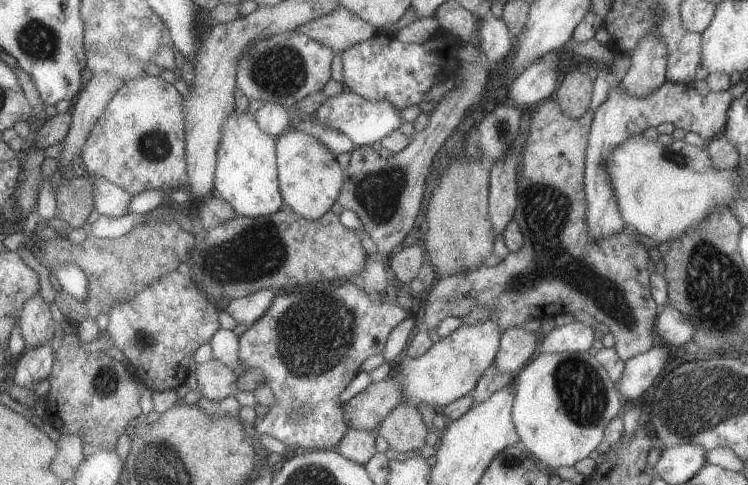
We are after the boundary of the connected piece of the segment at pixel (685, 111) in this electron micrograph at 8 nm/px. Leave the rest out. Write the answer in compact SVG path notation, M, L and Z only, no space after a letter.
M665 81L659 88L644 97L629 96L619 86L613 88L595 110L590 124L586 155L584 158L584 195L586 198L585 224L588 235L598 239L612 235L625 227L608 172L604 165L612 149L619 146L627 137L641 135L649 126L657 127L661 123L671 123L674 128L696 132L705 142L719 136L726 123L727 109L732 96L729 90L707 93L699 96L691 83Z

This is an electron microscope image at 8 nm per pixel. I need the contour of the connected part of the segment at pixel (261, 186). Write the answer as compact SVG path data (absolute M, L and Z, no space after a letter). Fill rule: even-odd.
M233 108L223 121L216 150L214 193L226 200L235 209L237 215L260 217L274 213L283 204L276 171L276 139L259 128L255 117L249 111L239 112Z

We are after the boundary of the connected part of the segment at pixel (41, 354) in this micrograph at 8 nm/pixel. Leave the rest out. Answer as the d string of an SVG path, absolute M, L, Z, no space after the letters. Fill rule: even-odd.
M50 345L27 348L16 360L13 372L14 384L30 390L44 378L47 379L52 369L53 354Z

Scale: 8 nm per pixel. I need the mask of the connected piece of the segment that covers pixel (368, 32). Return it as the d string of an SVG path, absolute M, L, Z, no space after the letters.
M340 4L335 10L333 10L333 12L300 24L296 30L297 32L307 36L307 38L330 48L335 54L339 54L350 46L353 46L355 43L367 40L377 34L377 30L368 22L358 19L356 16L348 13Z

